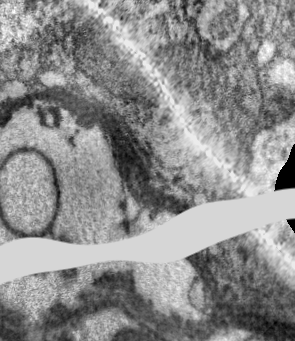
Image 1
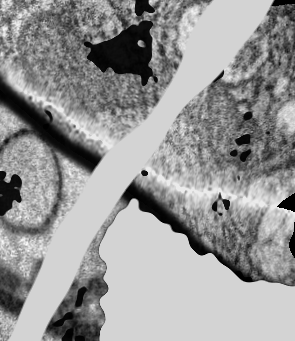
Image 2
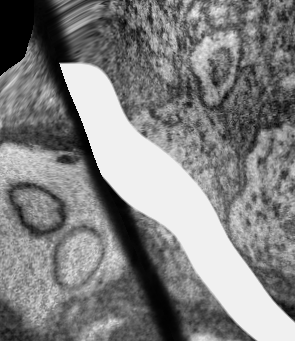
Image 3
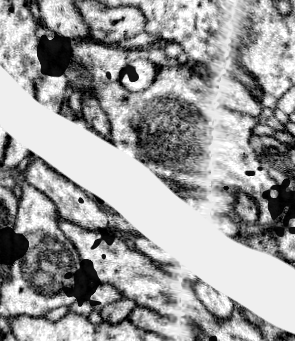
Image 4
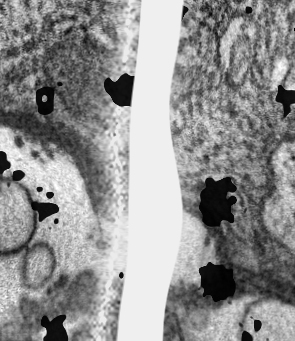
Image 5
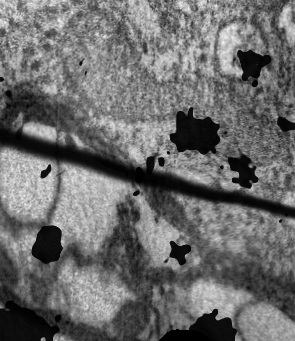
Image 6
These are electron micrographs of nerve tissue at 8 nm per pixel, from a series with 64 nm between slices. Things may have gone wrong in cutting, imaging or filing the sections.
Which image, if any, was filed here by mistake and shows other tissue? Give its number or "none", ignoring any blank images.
4

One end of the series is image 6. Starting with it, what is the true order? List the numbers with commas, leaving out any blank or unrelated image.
6, 2, 1, 5, 3

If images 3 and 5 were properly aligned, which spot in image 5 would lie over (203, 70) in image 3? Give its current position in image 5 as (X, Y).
(221, 63)

